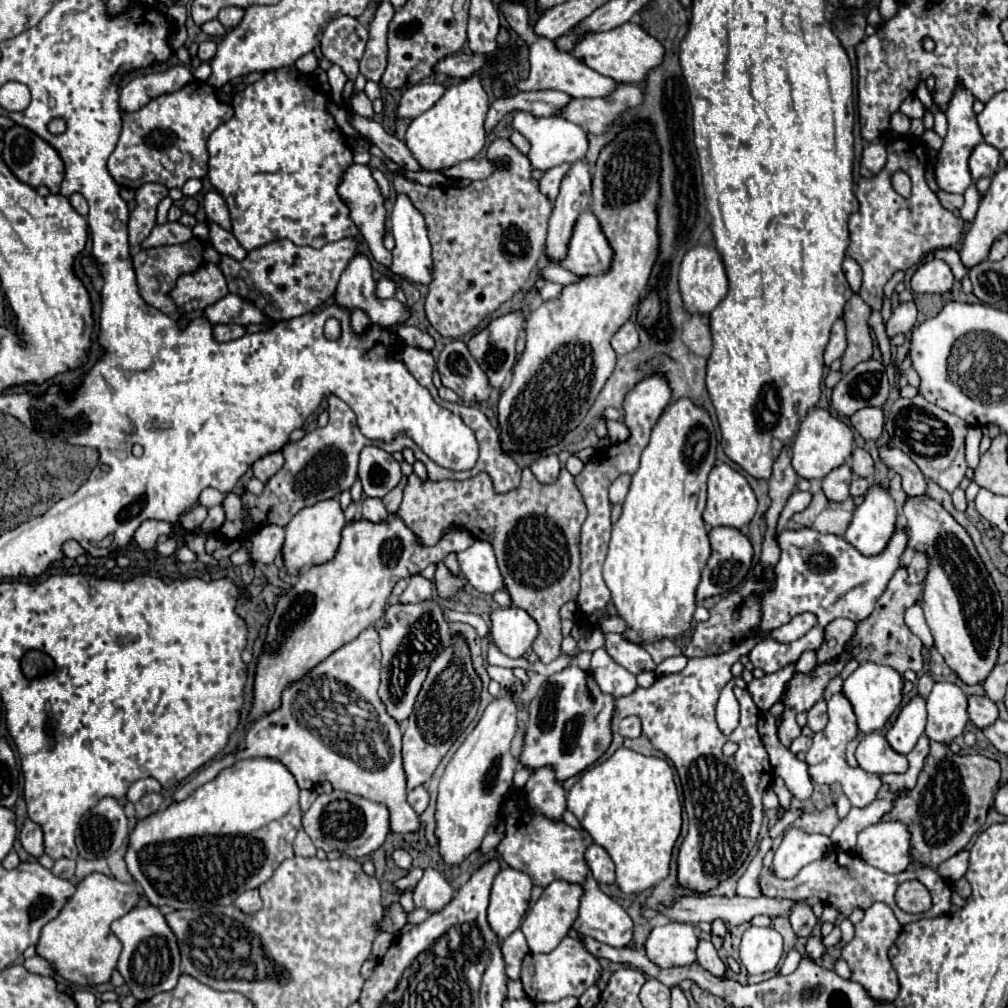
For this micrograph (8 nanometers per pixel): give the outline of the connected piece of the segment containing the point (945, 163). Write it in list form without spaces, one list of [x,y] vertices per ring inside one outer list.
[[[956,85],[956,93],[952,95],[952,101],[948,101],[948,109],[946,109],[948,133],[944,137],[944,145],[940,149],[940,161],[936,167],[936,181],[940,189],[946,193],[964,193],[974,183],[968,173],[968,157],[972,149],[978,143],[982,143],[982,133],[976,123],[976,115],[972,111],[972,103],[974,103],[972,93],[968,93],[968,89],[964,89],[962,85]]]

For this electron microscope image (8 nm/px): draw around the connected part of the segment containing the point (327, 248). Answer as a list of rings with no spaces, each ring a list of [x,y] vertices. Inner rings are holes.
[[[288,239],[272,241],[264,247],[258,247],[246,255],[246,259],[236,261],[228,255],[220,255],[218,267],[222,269],[230,293],[252,301],[266,317],[274,321],[294,319],[306,313],[312,313],[318,305],[330,299],[336,291],[336,283],[356,255],[354,239],[340,239],[326,243],[322,249],[296,247]]]

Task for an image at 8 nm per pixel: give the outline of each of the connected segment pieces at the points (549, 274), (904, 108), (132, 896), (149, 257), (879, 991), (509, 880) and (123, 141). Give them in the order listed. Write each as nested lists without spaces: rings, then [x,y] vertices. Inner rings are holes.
[[[544,265],[542,267],[542,275],[548,279],[548,281],[554,281],[554,283],[562,283],[562,285],[568,285],[568,283],[574,283],[574,281],[580,281],[582,277],[560,267],[560,265]]]
[[[915,95],[907,97],[900,106],[900,111],[909,118],[923,119],[924,106]]]
[[[92,873],[76,885],[76,893],[66,901],[64,909],[40,931],[36,943],[36,955],[46,959],[58,975],[66,981],[92,987],[108,983],[112,971],[116,969],[120,955],[120,941],[110,931],[110,923],[126,915],[140,899],[140,889],[136,885],[122,883],[114,877],[102,873]]]
[[[196,237],[190,239],[188,243],[182,243],[182,245],[152,247],[152,249],[146,249],[146,251],[138,251],[132,257],[132,265],[134,265],[134,271],[136,271],[136,283],[138,283],[138,291],[140,291],[142,299],[148,305],[160,309],[166,315],[176,315],[176,305],[174,305],[174,301],[170,299],[168,293],[174,287],[174,283],[180,277],[180,273],[196,271],[204,263],[202,251],[204,251],[204,245]]]
[[[874,903],[864,913],[864,919],[856,925],[854,939],[842,949],[842,959],[848,963],[852,971],[850,981],[860,983],[866,989],[866,993],[880,1003],[892,1003],[898,995],[898,977],[888,959],[888,949],[894,945],[898,933],[900,933],[900,923],[896,921],[892,909],[884,903]]]
[[[504,867],[496,875],[490,893],[488,923],[500,939],[508,937],[512,931],[520,927],[522,915],[528,909],[530,891],[532,891],[532,879],[522,871]]]
[[[192,81],[174,93],[152,99],[136,113],[122,115],[122,133],[116,149],[107,161],[107,169],[120,187],[128,189],[138,189],[148,181],[162,181],[162,185],[170,189],[182,187],[192,177],[204,179],[208,175],[206,141],[210,133],[230,117],[232,105],[222,101],[216,95],[216,89],[212,89],[212,85],[204,81]],[[162,157],[170,157],[176,165],[180,165],[180,183],[176,179],[178,167],[176,171],[168,171],[162,165]]]

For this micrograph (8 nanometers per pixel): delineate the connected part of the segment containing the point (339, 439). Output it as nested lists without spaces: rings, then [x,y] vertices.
[[[328,397],[328,415],[330,421],[322,429],[314,429],[312,433],[304,435],[296,443],[288,443],[282,453],[284,453],[284,467],[264,485],[264,491],[260,495],[236,495],[228,493],[222,501],[226,519],[222,527],[216,531],[216,535],[222,541],[244,541],[246,531],[244,531],[244,521],[252,519],[252,523],[258,527],[262,525],[280,525],[286,527],[288,521],[304,507],[312,507],[320,501],[334,499],[342,491],[348,491],[352,483],[358,477],[358,455],[366,445],[372,445],[374,441],[366,439],[358,425],[356,425],[356,415],[354,411],[340,401],[338,397]]]

